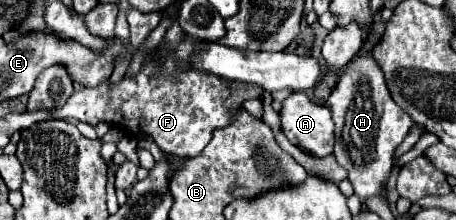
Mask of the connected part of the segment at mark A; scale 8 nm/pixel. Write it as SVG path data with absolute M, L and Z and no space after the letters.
M291 92L283 104L281 104L281 126L285 136L291 140L291 144L299 146L301 150L313 154L313 156L329 156L333 154L333 120L331 112L325 104L319 104L311 100L305 92Z

